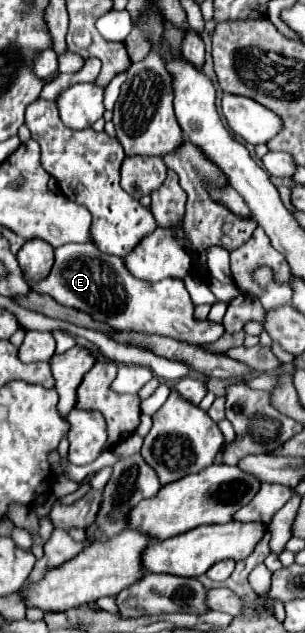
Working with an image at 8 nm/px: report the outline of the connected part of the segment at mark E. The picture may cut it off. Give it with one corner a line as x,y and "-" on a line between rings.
66,243
64,247
54,249
54,255
56,255
56,261
54,261
54,267
52,267
48,279
44,279
40,283
28,281
28,285
30,285
30,289
34,289
38,293
52,295
58,303
62,303
66,307
86,311
96,321
108,323
110,327
120,329
120,331
146,331
146,335
166,335
166,337
180,339
184,343
194,343
194,345
214,343
224,335
222,323
194,317
194,303
192,303
192,299
190,299
190,295
188,295
188,291
180,279
162,279
158,283
134,279
126,271
124,259
100,253
92,243

